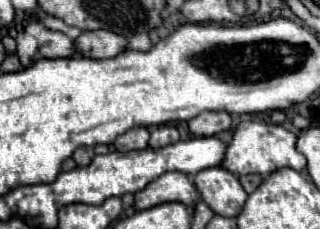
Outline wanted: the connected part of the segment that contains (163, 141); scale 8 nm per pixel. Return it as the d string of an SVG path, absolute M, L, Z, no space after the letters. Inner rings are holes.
M156 126L150 130L150 146L152 148L164 148L178 140L180 140L178 130L174 126Z

